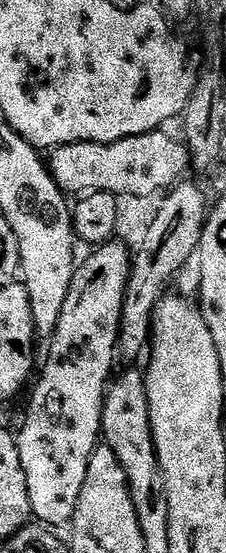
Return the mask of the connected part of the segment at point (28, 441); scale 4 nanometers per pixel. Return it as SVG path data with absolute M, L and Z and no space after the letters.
M116 243L99 245L93 251L96 253L73 271L70 290L66 294L66 306L62 306L62 318L58 318L58 326L50 337L52 345L48 348L48 361L41 372L39 369L38 379L35 381L36 389L34 384L31 389L32 397L28 400L28 413L24 416L24 425L16 436L16 449L20 455L32 516L45 526L71 525L72 515L78 506L78 498L82 494L82 482L86 482L86 470L92 451L98 447L98 441L102 436L100 419L104 413L106 389L113 375L112 359L118 356L120 315L128 275L132 272L130 248Z

